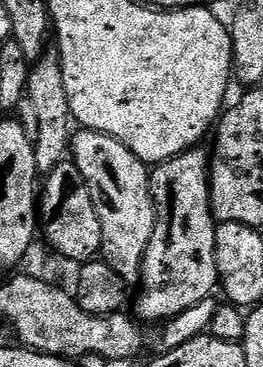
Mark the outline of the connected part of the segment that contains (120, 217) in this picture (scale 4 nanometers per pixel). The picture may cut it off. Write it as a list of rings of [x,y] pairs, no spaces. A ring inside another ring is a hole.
[[[80,129],[72,134],[70,159],[82,171],[86,187],[94,199],[94,211],[102,223],[100,257],[118,275],[124,284],[132,287],[140,280],[142,263],[150,235],[154,235],[156,205],[152,201],[150,169],[139,161],[126,146],[105,133],[93,129]]]

